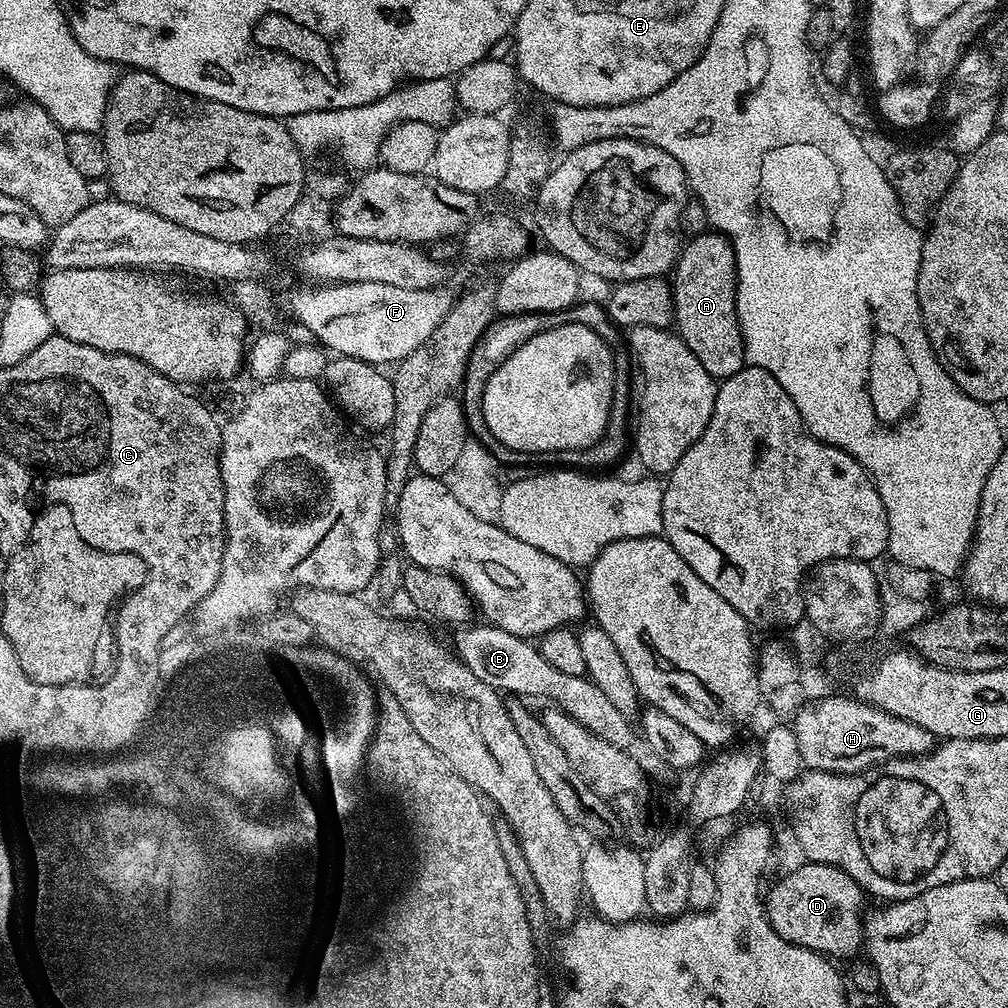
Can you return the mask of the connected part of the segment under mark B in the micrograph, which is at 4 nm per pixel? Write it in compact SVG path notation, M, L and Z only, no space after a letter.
M473 622L455 629L454 651L476 677L486 682L486 686L501 694L512 692L508 694L516 698L541 696L542 699L548 700L544 702L551 702L561 712L586 726L586 730L590 730L598 738L613 739L612 720L623 721L626 715L602 694L587 675L562 674L562 670L554 670L554 666L550 666L550 662L542 658L539 647L531 639L515 636L487 622L478 624Z

